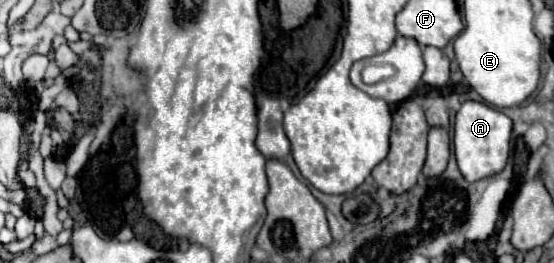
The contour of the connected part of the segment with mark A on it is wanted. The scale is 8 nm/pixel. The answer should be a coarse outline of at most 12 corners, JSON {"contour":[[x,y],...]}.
{"contour":[[464,102],[454,154],[468,182],[504,170],[512,120]]}

